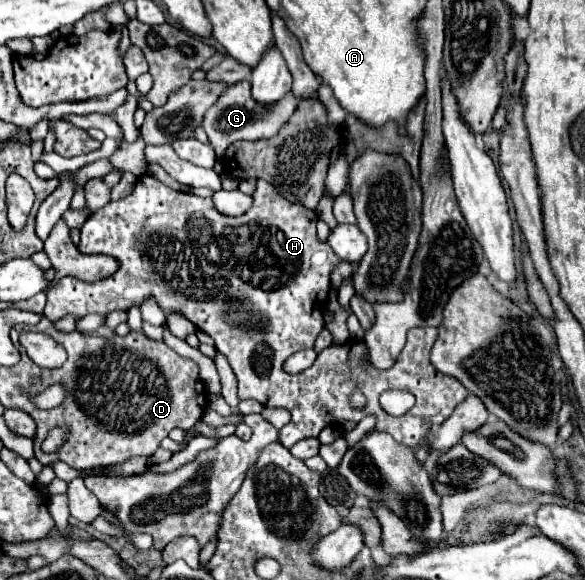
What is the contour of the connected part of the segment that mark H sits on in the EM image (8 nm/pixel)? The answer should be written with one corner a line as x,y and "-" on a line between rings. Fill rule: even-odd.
138,177
140,181
134,185
132,193
120,201
110,201
102,209
94,211
90,219
82,227
80,253
86,255
110,255
118,261
118,271
112,277
102,281
86,283
76,277
62,277
48,289
48,303
44,315
50,321
58,321
68,313
76,313
80,317
88,313
108,315
110,311
128,311
132,305
140,305
146,297
156,297
166,315
178,311
186,315
200,331
208,333
216,349
228,359
236,379
238,379
238,399
256,399
264,407
282,407
290,411
290,422
279,431
280,443
284,447
292,447
300,439
318,437
318,433
330,425
340,427
344,421
360,423
366,415
376,415
376,425
372,431
390,433
398,443
406,447
420,445
432,425
444,423
452,411
468,397
466,387
440,371
436,371
430,363
430,349
438,337
436,327
420,327
408,331
408,341
398,355
394,367
380,371
372,367
368,355
368,345
364,341
348,339
342,345
330,345
318,353
313,365
298,373
288,375
282,371
282,363
290,357
290,353
314,347
318,333
325,327
324,304
330,291
330,267
338,265
338,255
316,241
316,221
318,215
314,211
306,211
302,205
292,205
270,187
270,183
262,181
262,191
254,193
256,205
252,205
240,217
224,217
214,211
210,197
194,197
190,193
174,191
162,185
156,177
-
352,389
360,389
368,405
362,411
352,409
349,395
-
386,389
408,391
416,397
416,405
406,413
406,417
390,417
378,403
378,397

